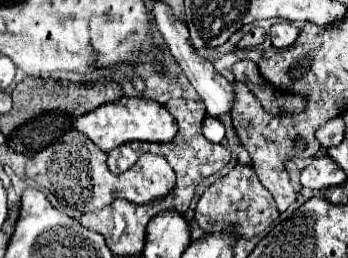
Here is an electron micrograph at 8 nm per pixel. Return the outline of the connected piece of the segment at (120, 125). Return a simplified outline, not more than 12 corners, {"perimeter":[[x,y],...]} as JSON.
{"perimeter":[[120,98],[78,116],[100,150],[168,142],[178,126],[154,100]]}

